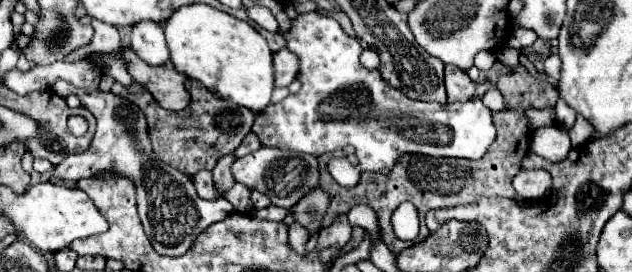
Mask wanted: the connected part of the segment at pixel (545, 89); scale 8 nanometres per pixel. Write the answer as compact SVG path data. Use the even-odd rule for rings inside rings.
M519 67L513 73L501 75L497 79L495 87L505 97L507 109L493 113L493 123L495 123L495 129L497 129L497 137L495 137L493 145L487 149L485 157L481 157L477 161L469 161L469 159L437 159L437 157L425 157L425 155L403 155L397 161L397 165L391 169L389 175L361 171L361 179L359 179L359 183L355 187L343 187L331 177L331 173L327 169L327 163L331 159L335 159L335 157L343 157L343 153L335 151L335 153L321 155L319 157L321 187L331 197L329 209L327 209L325 217L323 217L323 227L331 225L337 219L337 215L347 213L355 203L367 203L371 209L375 209L375 213L379 217L383 241L397 255L401 249L411 247L413 243L425 241L425 237L429 235L429 229L425 225L425 215L431 209L457 207L457 205L473 203L473 201L479 201L481 197L491 197L491 195L515 197L515 189L511 187L511 179L521 169L521 161L529 153L529 141L531 141L531 135L533 135L533 127L531 127L531 123L527 119L527 111L529 109L555 109L557 89L553 85L549 85L549 83L537 83L525 71L525 67ZM403 201L411 201L419 209L421 231L419 231L419 237L415 241L401 241L401 239L395 237L395 233L391 229L391 213Z

